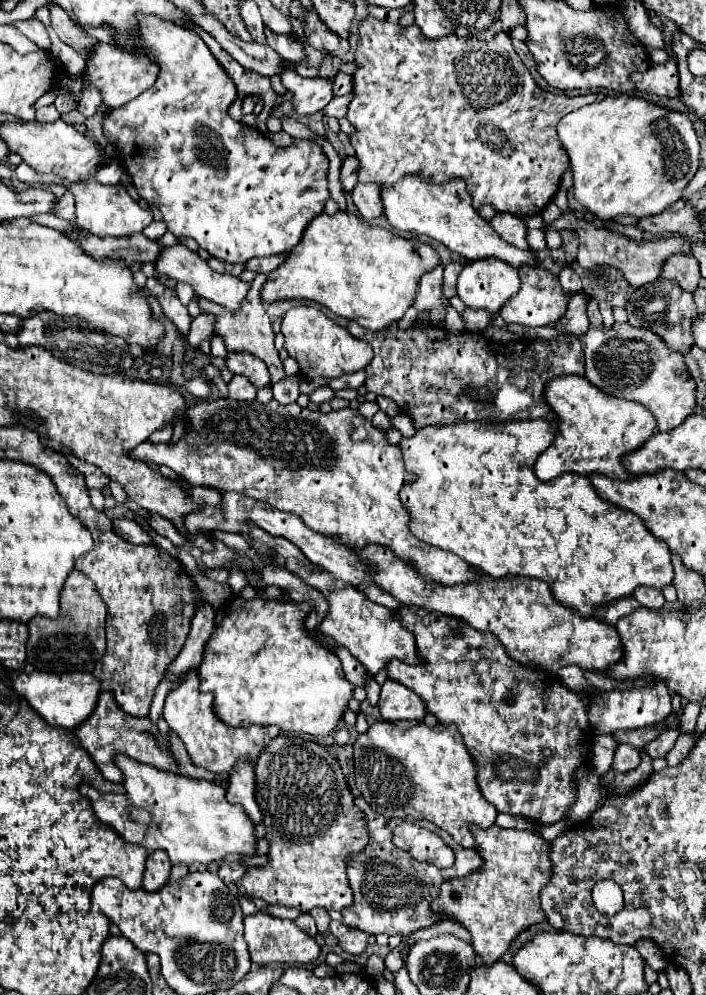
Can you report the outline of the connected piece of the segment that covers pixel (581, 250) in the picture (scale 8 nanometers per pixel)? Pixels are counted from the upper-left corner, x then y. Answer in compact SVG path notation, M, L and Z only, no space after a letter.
M580 221L576 229L580 237L578 245L578 265L584 269L596 269L596 267L616 267L624 273L626 281L632 287L642 287L650 281L656 281L660 275L660 267L664 263L664 257L670 257L672 253L690 253L690 247L682 239L662 239L662 241L632 241L616 231L610 231L606 227L598 227L588 221Z

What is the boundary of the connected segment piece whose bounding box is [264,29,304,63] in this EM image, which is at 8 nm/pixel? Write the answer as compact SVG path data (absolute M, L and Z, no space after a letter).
M264 29L264 35L266 35L266 45L270 45L282 59L296 63L304 57L302 43L298 43L292 35L278 35L278 33L272 33L270 29Z

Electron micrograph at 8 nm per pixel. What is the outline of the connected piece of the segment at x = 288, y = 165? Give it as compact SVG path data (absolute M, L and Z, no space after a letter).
M136 13L136 19L138 19L138 29L136 31L124 33L124 31L112 29L110 35L116 39L116 43L122 51L138 53L138 55L154 55L152 61L158 65L160 73L158 73L158 79L152 85L152 89L144 91L136 101L130 101L130 103L126 103L118 109L112 109L104 117L104 135L110 143L116 145L118 155L122 159L122 165L126 167L126 173L130 175L134 187L138 189L138 195L142 199L146 199L150 205L156 205L162 211L164 221L168 225L168 231L172 231L176 237L196 239L196 243L202 249L206 249L212 257L228 261L228 263L246 263L252 257L280 255L280 253L286 253L292 247L296 247L296 243L300 241L300 233L304 231L304 225L308 225L308 221L312 221L312 217L316 217L324 211L324 203L328 199L328 157L322 151L322 147L312 143L312 141L306 141L306 139L294 139L294 143L290 147L276 147L260 131L234 121L228 115L228 107L238 97L238 89L236 89L234 81L228 77L228 73L224 71L224 67L214 59L210 49L204 45L204 41L198 35L194 35L192 31L186 31L186 29L182 29L182 27L170 23L170 21L164 21L162 17L156 17L156 15Z

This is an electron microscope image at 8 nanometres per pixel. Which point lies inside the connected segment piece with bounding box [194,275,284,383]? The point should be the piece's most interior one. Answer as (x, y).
(248, 330)

